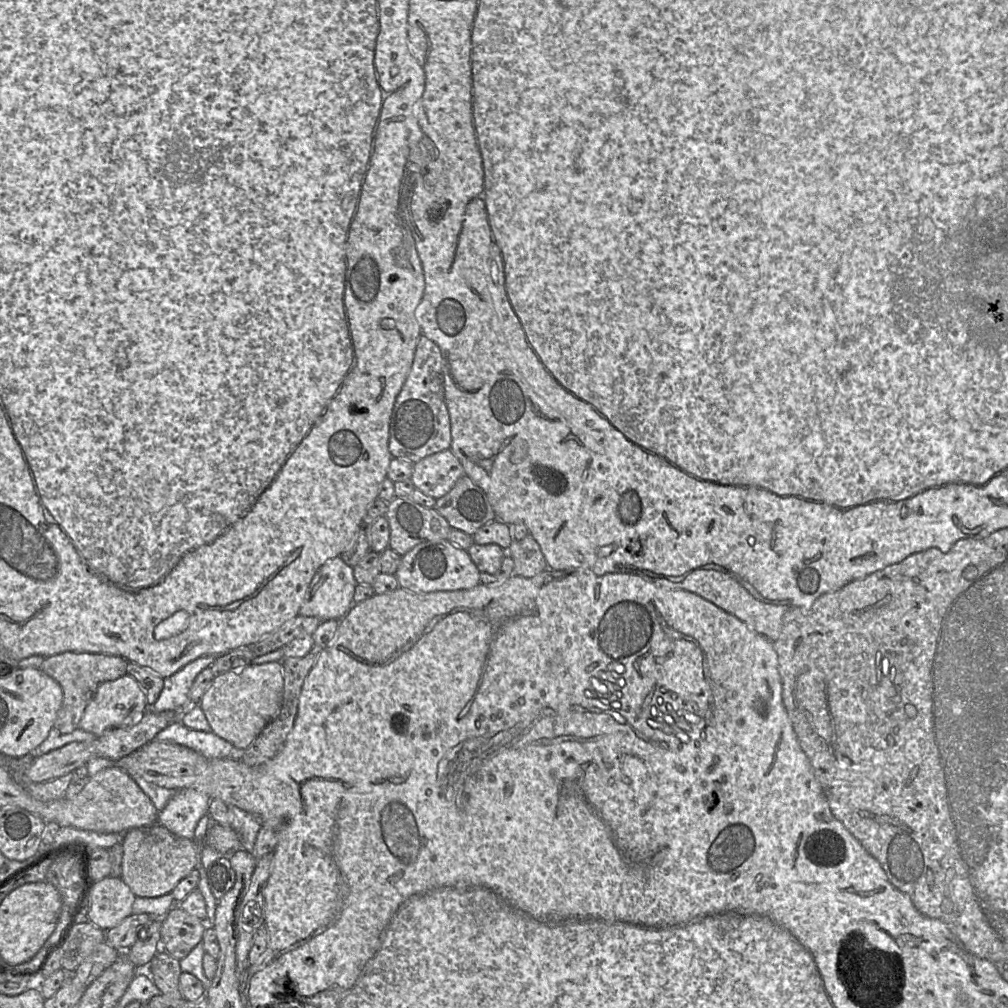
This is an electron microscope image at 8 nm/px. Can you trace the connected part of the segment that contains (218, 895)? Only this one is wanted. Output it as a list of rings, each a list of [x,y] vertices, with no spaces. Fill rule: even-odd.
[[[200,855],[196,870],[200,874],[199,891],[202,893],[207,908],[206,925],[212,926],[219,900],[234,886],[236,874],[228,856],[211,861],[206,867]]]

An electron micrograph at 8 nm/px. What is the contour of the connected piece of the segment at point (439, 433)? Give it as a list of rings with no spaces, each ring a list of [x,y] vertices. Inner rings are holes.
[[[425,335],[418,339],[411,370],[396,397],[390,420],[388,449],[393,458],[416,463],[451,446],[450,417],[445,402],[443,355]]]

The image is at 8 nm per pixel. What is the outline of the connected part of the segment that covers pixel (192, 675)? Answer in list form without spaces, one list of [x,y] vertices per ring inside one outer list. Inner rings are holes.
[[[207,655],[199,657],[175,674],[164,678],[163,689],[157,701],[149,706],[149,710],[156,713],[183,710],[189,706],[188,692],[197,677],[205,668],[210,667],[219,655]]]

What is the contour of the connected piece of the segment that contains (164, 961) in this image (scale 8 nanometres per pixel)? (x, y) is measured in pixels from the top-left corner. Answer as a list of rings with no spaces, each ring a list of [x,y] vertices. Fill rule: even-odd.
[[[159,951],[148,966],[135,967],[135,974],[149,976],[164,996],[181,997],[179,977],[182,973],[180,960]]]

